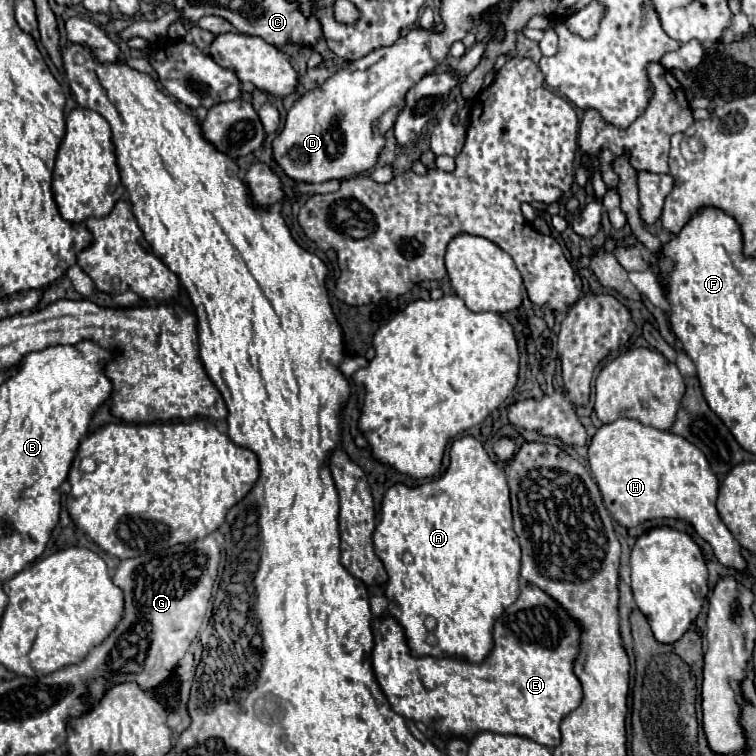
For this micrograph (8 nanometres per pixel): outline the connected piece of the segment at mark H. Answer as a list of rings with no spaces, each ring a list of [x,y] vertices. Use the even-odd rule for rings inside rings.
[[[622,417],[622,419],[616,419],[614,423],[602,425],[594,433],[594,437],[588,445],[588,463],[590,463],[590,471],[596,479],[596,483],[600,487],[604,505],[610,511],[610,515],[616,519],[618,525],[630,529],[630,527],[636,527],[648,519],[660,519],[660,517],[684,519],[696,529],[696,533],[702,539],[706,539],[712,545],[714,555],[720,563],[734,567],[734,569],[746,567],[740,545],[736,543],[732,533],[726,529],[726,525],[720,521],[718,511],[716,511],[718,479],[710,471],[710,465],[708,465],[704,453],[696,445],[690,445],[684,437],[642,425],[636,419]]]

